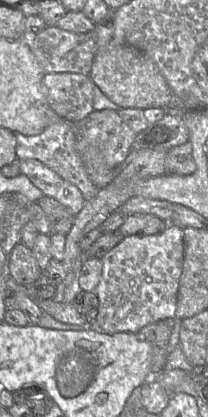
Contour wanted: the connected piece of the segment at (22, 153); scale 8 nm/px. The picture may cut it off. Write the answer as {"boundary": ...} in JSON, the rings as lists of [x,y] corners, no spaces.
{"boundary":[[[63,119],[47,126],[40,134],[16,135],[16,156],[18,160],[36,159],[56,172],[61,178],[76,186],[88,201],[96,196],[99,188],[88,177],[82,159],[77,151],[74,126]]]}

